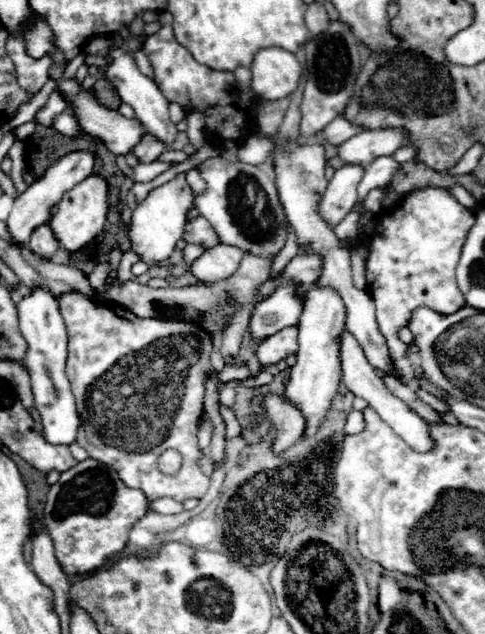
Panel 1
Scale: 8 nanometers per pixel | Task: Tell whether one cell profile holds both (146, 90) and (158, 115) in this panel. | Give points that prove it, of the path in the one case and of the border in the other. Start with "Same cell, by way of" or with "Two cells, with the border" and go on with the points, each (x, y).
Same cell, by way of (159, 106)

